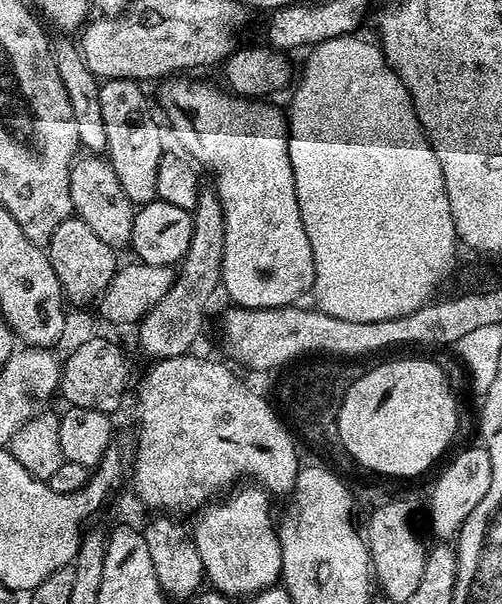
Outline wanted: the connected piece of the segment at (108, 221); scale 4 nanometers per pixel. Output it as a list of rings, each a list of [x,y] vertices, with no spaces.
[[[89,151],[75,157],[70,168],[70,190],[76,216],[88,223],[93,233],[104,239],[110,249],[125,250],[130,244],[136,207],[128,195],[124,195],[124,187],[120,187],[120,179],[116,179],[116,171],[112,171],[109,160]]]

